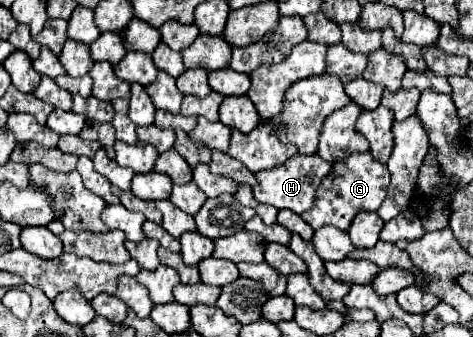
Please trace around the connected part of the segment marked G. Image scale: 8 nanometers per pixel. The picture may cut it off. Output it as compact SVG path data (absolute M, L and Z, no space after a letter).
M369 152L351 154L349 158L333 164L331 172L321 180L321 186L317 188L313 208L303 212L301 218L315 230L321 226L335 226L335 228L347 230L359 210L369 210L369 212L379 210L387 192L389 192L387 166L375 160Z

